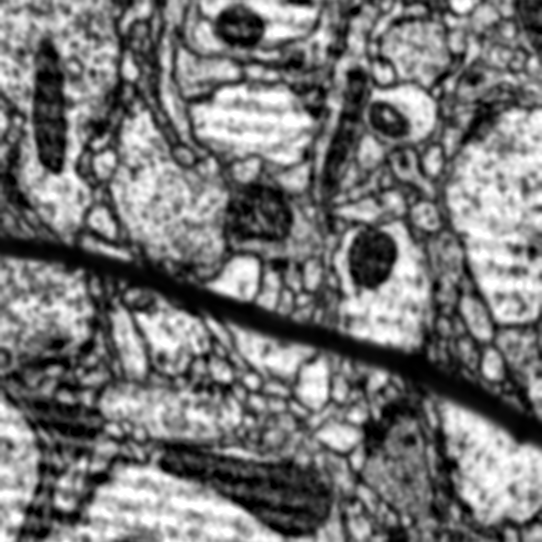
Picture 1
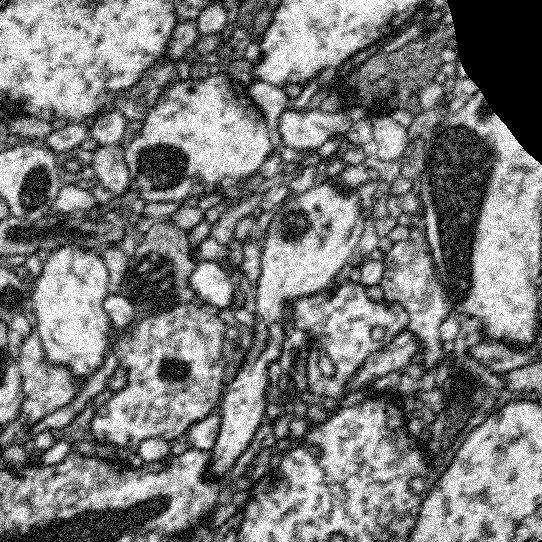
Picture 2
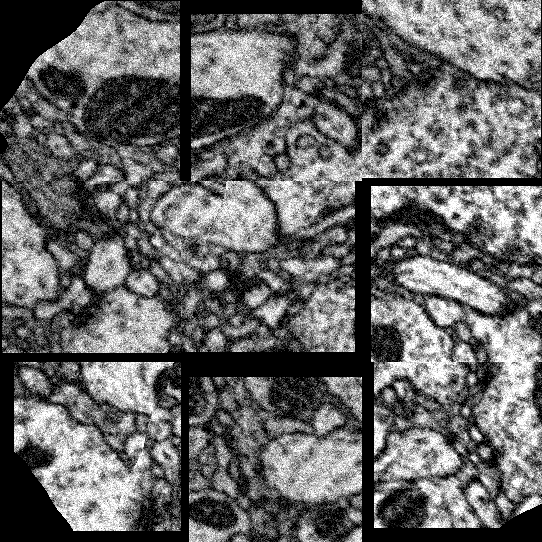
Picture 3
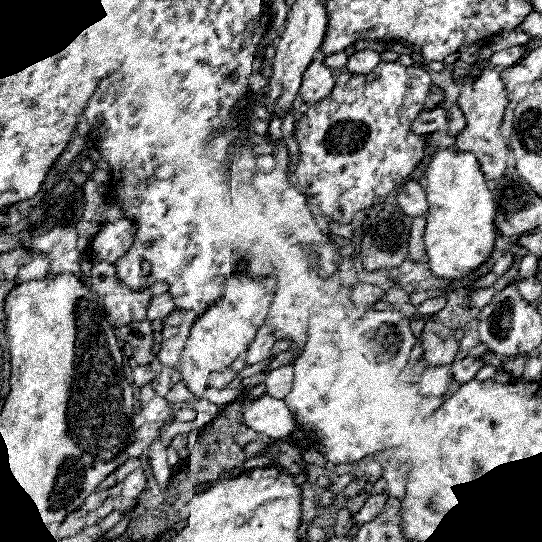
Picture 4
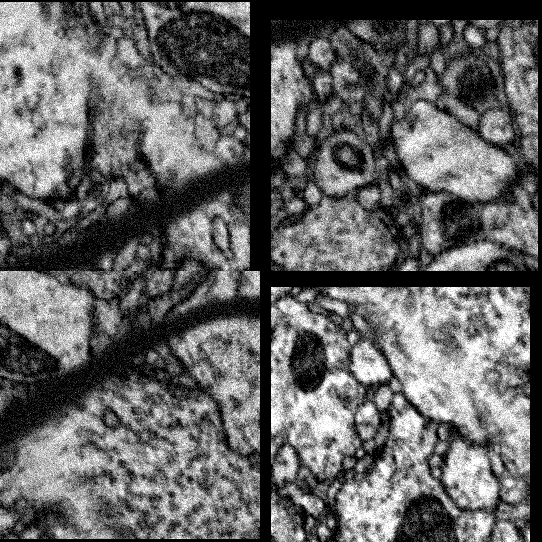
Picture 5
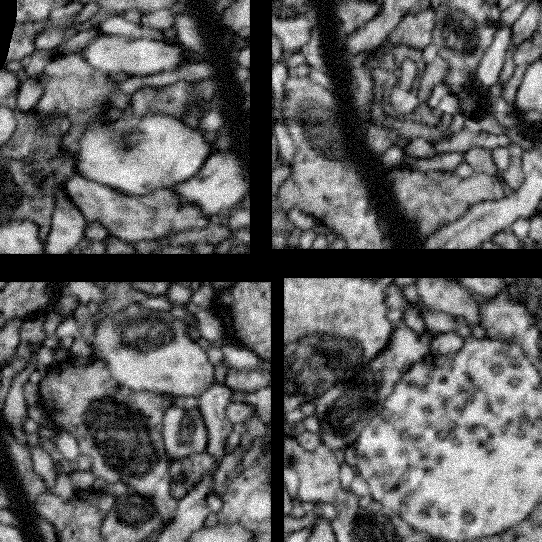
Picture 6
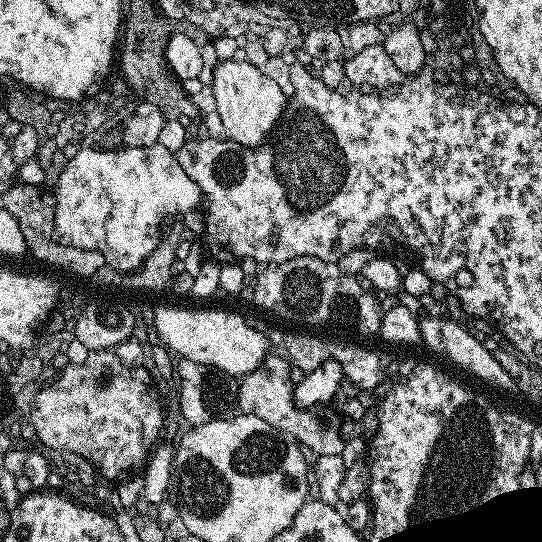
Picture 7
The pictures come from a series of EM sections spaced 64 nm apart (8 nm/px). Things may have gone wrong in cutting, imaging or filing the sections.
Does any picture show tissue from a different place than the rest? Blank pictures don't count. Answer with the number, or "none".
6

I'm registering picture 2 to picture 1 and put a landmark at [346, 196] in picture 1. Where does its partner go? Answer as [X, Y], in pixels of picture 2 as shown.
[117, 211]

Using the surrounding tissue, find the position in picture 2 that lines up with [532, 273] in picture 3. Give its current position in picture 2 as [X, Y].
[229, 524]

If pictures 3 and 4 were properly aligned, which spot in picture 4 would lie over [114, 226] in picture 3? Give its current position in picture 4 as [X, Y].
[222, 405]

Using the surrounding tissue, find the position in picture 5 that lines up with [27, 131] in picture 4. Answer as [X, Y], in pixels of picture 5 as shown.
[212, 330]

